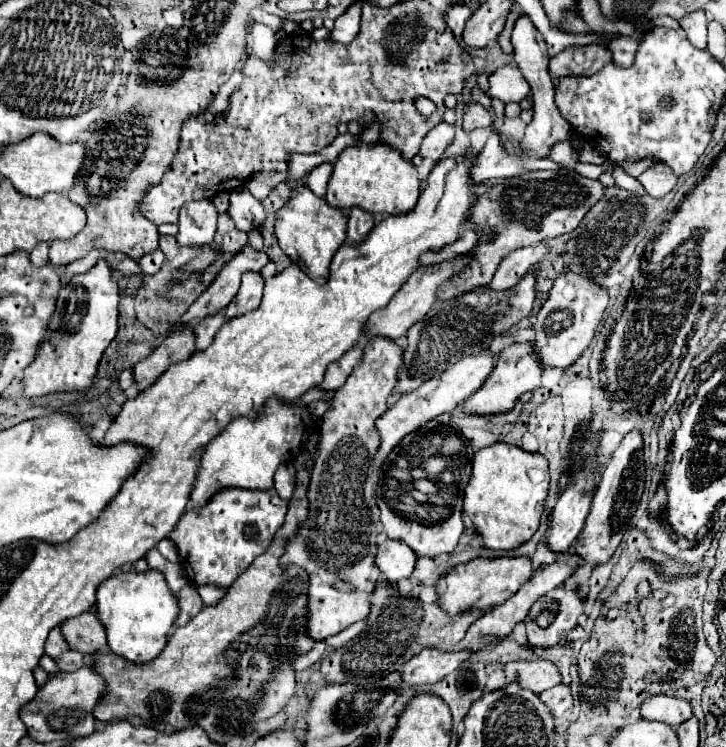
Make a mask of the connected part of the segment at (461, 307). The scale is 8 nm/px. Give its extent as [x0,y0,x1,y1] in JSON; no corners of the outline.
[392,271,536,395]

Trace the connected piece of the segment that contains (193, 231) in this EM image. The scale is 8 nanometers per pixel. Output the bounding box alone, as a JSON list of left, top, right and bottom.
[178,199,218,245]

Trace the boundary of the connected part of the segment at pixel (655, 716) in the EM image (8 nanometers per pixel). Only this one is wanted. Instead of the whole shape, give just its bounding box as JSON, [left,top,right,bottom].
[640,695,692,727]

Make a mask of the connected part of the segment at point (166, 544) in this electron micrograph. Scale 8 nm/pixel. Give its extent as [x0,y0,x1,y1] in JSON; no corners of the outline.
[158,539,178,561]

